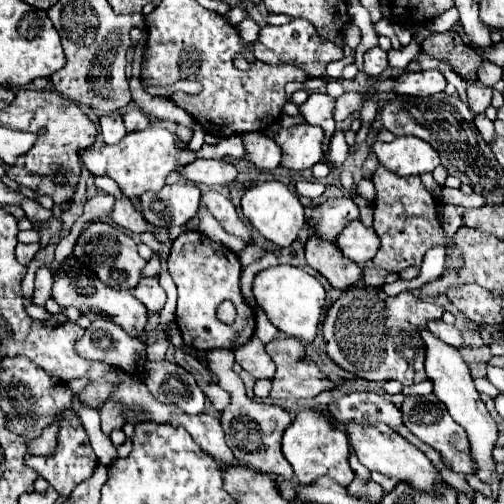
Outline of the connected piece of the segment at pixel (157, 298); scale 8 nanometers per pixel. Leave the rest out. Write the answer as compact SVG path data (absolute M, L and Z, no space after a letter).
M142 278L140 286L134 288L134 296L148 308L148 312L158 314L166 304L166 292L160 288L156 278Z

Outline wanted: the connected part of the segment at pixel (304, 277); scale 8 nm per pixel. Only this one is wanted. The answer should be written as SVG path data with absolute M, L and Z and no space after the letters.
M280 264L274 268L262 270L254 278L254 296L256 296L256 302L266 310L270 322L280 332L284 332L286 336L298 338L298 340L314 342L314 338L318 334L322 310L326 304L326 290L318 282L318 278L310 276L302 268Z

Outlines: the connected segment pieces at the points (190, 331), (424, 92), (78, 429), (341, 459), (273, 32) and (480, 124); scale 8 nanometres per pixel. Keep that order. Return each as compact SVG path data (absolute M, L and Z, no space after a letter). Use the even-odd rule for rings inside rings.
M182 232L172 242L168 272L178 286L176 322L186 346L194 350L214 350L214 348L236 350L254 336L256 328L254 310L242 296L240 290L242 264L232 250L228 250L218 242L212 242L200 232ZM224 300L230 300L236 306L236 320L232 324L224 324L216 316L216 310Z
M424 70L424 72L402 72L396 78L394 92L398 94L414 94L414 96L432 96L446 88L446 78L440 70Z
M72 420L72 422L60 422L60 432L58 432L58 448L54 452L54 456L50 458L42 458L42 456L32 456L26 458L26 462L66 500L72 490L84 482L86 478L90 478L94 474L94 468L98 466L98 458L92 452L88 434L84 432L80 420Z
M306 408L298 412L294 422L286 428L282 436L282 452L286 460L292 464L298 482L314 482L314 478L318 476L330 476L338 484L348 486L354 480L354 472L348 464L348 436L338 426L334 426L330 414L324 410Z
M294 18L284 26L264 26L254 42L254 54L266 64L298 64L308 72L308 76L324 76L328 62L344 58L344 52L332 40L322 38L316 28L302 18Z
M476 116L474 120L476 120L476 128L484 134L484 138L486 138L486 140L490 140L490 138L492 138L492 132L494 132L492 120L488 120L486 116Z

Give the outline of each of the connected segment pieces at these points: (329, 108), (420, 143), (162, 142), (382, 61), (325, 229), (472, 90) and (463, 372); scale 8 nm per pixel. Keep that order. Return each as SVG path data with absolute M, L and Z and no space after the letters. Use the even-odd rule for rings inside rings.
M310 94L308 100L300 106L300 114L308 124L322 126L326 134L332 134L334 128L334 98L328 94Z
M398 136L392 142L374 142L372 148L380 164L398 176L432 172L440 164L438 152L426 140L416 136Z
M148 126L146 130L140 132L130 132L126 134L118 144L114 146L100 146L100 148L86 148L80 150L80 160L84 166L94 174L106 174L116 180L120 190L132 198L132 196L142 196L146 190L160 190L168 178L170 172L180 170L182 166L190 164L196 160L196 154L190 152L188 148L178 148L176 138L156 126Z
M374 46L364 54L364 72L368 76L380 76L386 68L388 68L388 58L382 48Z
M334 198L310 208L308 224L320 238L334 240L340 234L342 226L356 218L360 218L360 214L352 198Z
M468 82L468 106L474 114L484 114L484 110L490 106L492 100L492 88L482 82Z
M420 330L420 334L422 334L424 344L426 344L426 374L434 382L434 394L442 404L446 404L450 416L466 430L468 440L470 440L472 460L476 464L474 474L484 484L492 484L494 476L496 476L496 460L492 456L492 450L494 450L496 440L498 440L498 426L492 420L490 412L486 410L478 390L474 388L472 376L468 372L468 364L462 360L460 352L442 344L438 338L434 338L434 334L430 334L430 330Z

